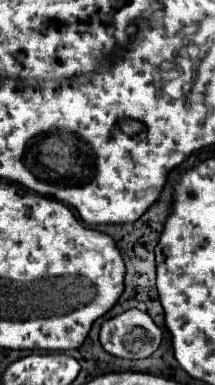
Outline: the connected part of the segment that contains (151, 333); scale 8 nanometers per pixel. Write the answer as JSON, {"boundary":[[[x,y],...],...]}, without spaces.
{"boundary":[[[130,309],[122,315],[106,319],[100,329],[102,347],[126,359],[144,359],[150,357],[162,341],[162,331],[150,319],[148,313]]]}

